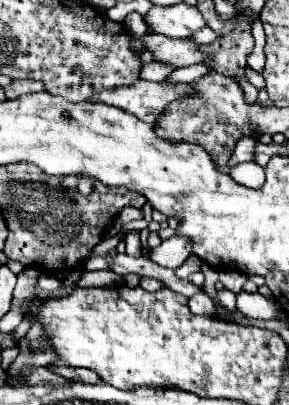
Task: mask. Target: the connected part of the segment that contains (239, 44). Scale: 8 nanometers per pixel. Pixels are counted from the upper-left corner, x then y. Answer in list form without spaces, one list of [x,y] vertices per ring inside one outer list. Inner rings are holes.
[[[246,21],[240,23],[238,29],[208,45],[208,53],[214,55],[214,61],[208,61],[208,65],[214,67],[216,73],[232,77],[242,87],[246,103],[254,103],[258,99],[258,89],[250,85],[250,81],[246,79],[246,59],[252,53],[252,49],[254,39]]]

